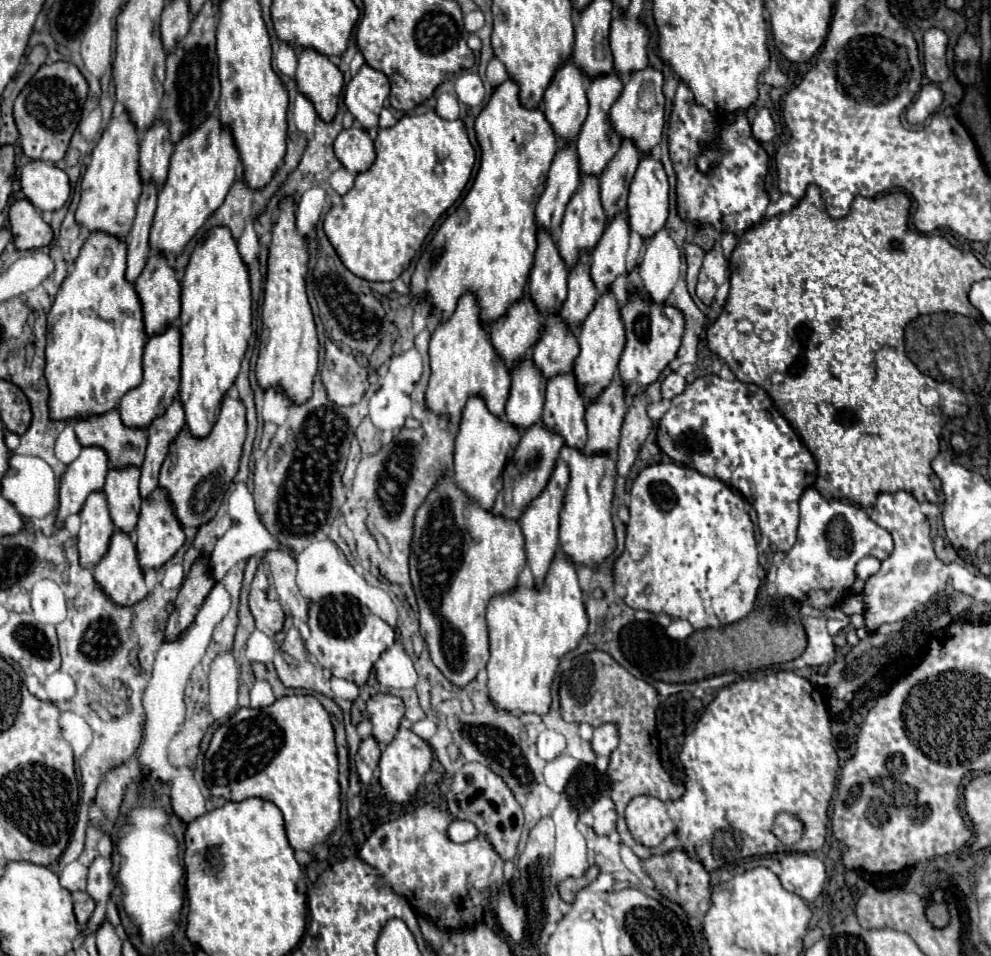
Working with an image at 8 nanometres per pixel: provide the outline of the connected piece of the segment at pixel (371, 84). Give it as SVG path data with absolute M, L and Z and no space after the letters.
M364 65L354 79L346 85L344 103L352 117L360 123L364 131L378 127L378 115L390 93L390 81L384 73Z

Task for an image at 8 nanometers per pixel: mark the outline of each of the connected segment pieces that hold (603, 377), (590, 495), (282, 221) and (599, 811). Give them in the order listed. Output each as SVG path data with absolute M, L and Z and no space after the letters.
M608 289L600 293L598 301L594 303L594 309L588 313L588 317L580 323L578 331L578 343L580 343L580 355L574 361L574 375L578 381L578 391L586 401L592 401L598 397L598 393L612 381L616 369L618 369L618 359L624 349L624 323L620 317L620 309L614 297L614 291Z
M562 447L560 457L568 463L570 483L564 495L564 507L560 513L560 549L574 563L598 565L602 563L616 547L614 529L612 529L612 493L616 481L616 461L610 453L586 455L574 447Z
M296 199L278 203L278 217L272 225L272 245L268 249L268 273L262 305L262 335L256 375L262 389L278 387L292 401L304 403L312 395L312 381L318 369L318 337L314 315L306 297L308 273L308 239L296 229Z
M602 795L592 807L590 813L594 815L594 833L596 835L610 835L616 829L616 809L608 795Z

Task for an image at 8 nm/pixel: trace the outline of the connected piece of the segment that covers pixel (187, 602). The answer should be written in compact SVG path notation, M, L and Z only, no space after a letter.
M204 559L196 561L192 565L192 571L188 573L188 577L184 579L184 585L178 593L176 603L174 603L174 611L170 613L170 619L166 623L164 641L178 639L182 635L182 631L186 631L190 627L198 609L202 607L202 601L210 593L212 585L214 585L214 581L210 577L208 563Z

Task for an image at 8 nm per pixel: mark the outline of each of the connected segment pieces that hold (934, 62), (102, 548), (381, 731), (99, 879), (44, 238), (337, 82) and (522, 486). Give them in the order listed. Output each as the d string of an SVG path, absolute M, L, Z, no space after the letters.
M928 29L924 33L924 69L932 83L942 83L948 77L946 45L948 37L942 29Z
M92 491L80 511L80 533L78 551L82 567L94 567L106 553L110 535L114 533L114 523L108 511L108 501L104 491Z
M372 695L368 699L368 713L370 713L370 721L374 727L374 739L380 745L388 745L392 743L392 739L396 737L396 731L400 727L400 721L404 717L404 703L400 697L396 695Z
M96 857L88 867L88 889L86 891L96 901L96 909L90 917L88 931L96 931L98 925L106 919L106 903L108 903L110 893L112 893L110 867L112 867L112 861L104 859L104 857Z
M28 199L12 203L10 229L14 235L14 243L20 251L50 245L54 237L52 227L42 219L42 213Z
M302 49L296 69L298 91L312 103L320 119L332 121L338 111L338 97L344 87L342 71L316 49Z
M536 423L522 433L522 439L514 451L512 463L508 463L504 469L504 487L498 493L494 503L496 515L520 519L528 503L546 487L562 445L564 445L564 439L560 439L560 435L552 435L552 431L544 431L544 423Z

